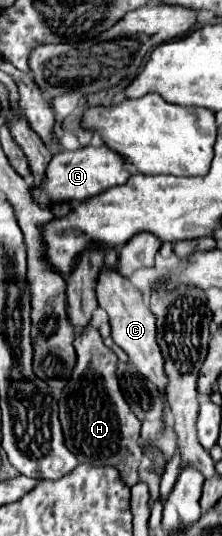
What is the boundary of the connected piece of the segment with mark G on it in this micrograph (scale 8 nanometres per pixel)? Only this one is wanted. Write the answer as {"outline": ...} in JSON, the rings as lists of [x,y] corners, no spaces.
{"outline":[[[106,145],[80,147],[76,151],[66,151],[66,153],[54,155],[46,169],[42,183],[32,187],[30,193],[36,199],[36,203],[46,209],[50,209],[52,205],[60,205],[60,203],[78,203],[78,201],[90,199],[94,195],[100,195],[102,191],[106,191],[110,187],[126,183],[130,173],[124,167],[126,167],[124,159],[118,153],[114,153],[112,149],[108,149]]]}

